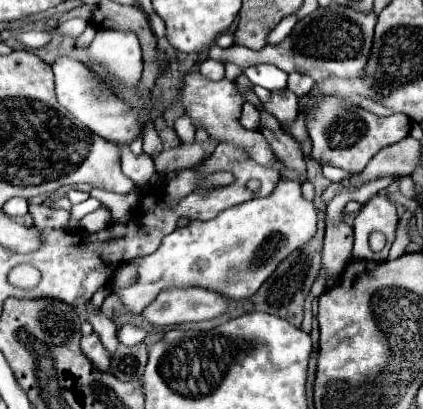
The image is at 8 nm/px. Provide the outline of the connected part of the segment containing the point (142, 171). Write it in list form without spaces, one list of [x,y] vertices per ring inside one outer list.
[[[122,155],[122,171],[134,181],[138,189],[150,185],[156,175],[156,167],[152,159],[136,159],[136,155]]]

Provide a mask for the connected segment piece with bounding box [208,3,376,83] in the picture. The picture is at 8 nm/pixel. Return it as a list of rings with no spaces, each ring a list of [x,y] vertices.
[[[332,3],[328,7],[318,7],[308,17],[300,19],[294,25],[292,33],[278,45],[266,45],[260,51],[252,51],[242,45],[232,45],[230,49],[220,49],[220,47],[212,45],[208,49],[208,57],[216,59],[216,61],[230,61],[240,67],[272,63],[286,73],[292,73],[292,71],[306,73],[316,83],[330,75],[360,77],[364,73],[364,65],[370,55],[374,23],[376,23],[376,13],[372,13],[372,11],[370,11],[370,15],[362,15],[362,11],[354,11],[352,7],[342,7],[342,5]]]

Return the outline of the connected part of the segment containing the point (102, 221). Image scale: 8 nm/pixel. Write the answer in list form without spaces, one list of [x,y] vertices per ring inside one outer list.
[[[102,205],[93,213],[84,216],[80,221],[85,231],[100,231],[110,225],[110,211],[102,210]]]

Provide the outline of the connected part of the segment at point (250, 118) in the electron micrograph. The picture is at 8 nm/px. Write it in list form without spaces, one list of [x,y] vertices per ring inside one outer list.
[[[244,103],[240,123],[242,123],[246,129],[252,129],[252,125],[258,125],[258,123],[260,123],[260,111],[254,109],[252,103]]]

